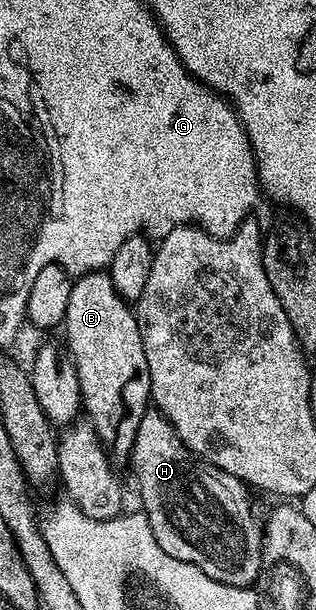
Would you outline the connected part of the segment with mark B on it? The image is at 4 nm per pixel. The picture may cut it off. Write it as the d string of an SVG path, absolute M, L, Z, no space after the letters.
M87 272L76 279L69 294L69 310L65 310L65 318L61 325L67 331L66 351L77 370L77 378L81 386L83 399L82 411L86 419L91 421L95 433L103 442L112 457L130 457L133 450L133 438L137 438L137 426L141 426L141 418L148 412L151 398L151 379L149 378L149 362L145 362L145 346L139 329L139 317L132 305L117 294L110 275L103 272Z

